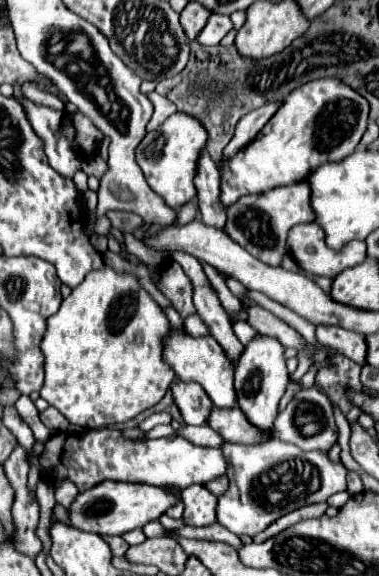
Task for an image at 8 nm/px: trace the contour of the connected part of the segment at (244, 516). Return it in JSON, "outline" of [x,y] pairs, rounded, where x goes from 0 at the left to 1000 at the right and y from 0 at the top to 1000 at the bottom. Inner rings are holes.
{"outline":[[[726,760],[694,771],[583,771],[604,799],[604,847],[573,861],[573,906],[625,931],[673,931],[731,899],[794,878],[858,872],[873,858],[910,851],[916,813],[863,795],[863,785],[799,785]]]}

